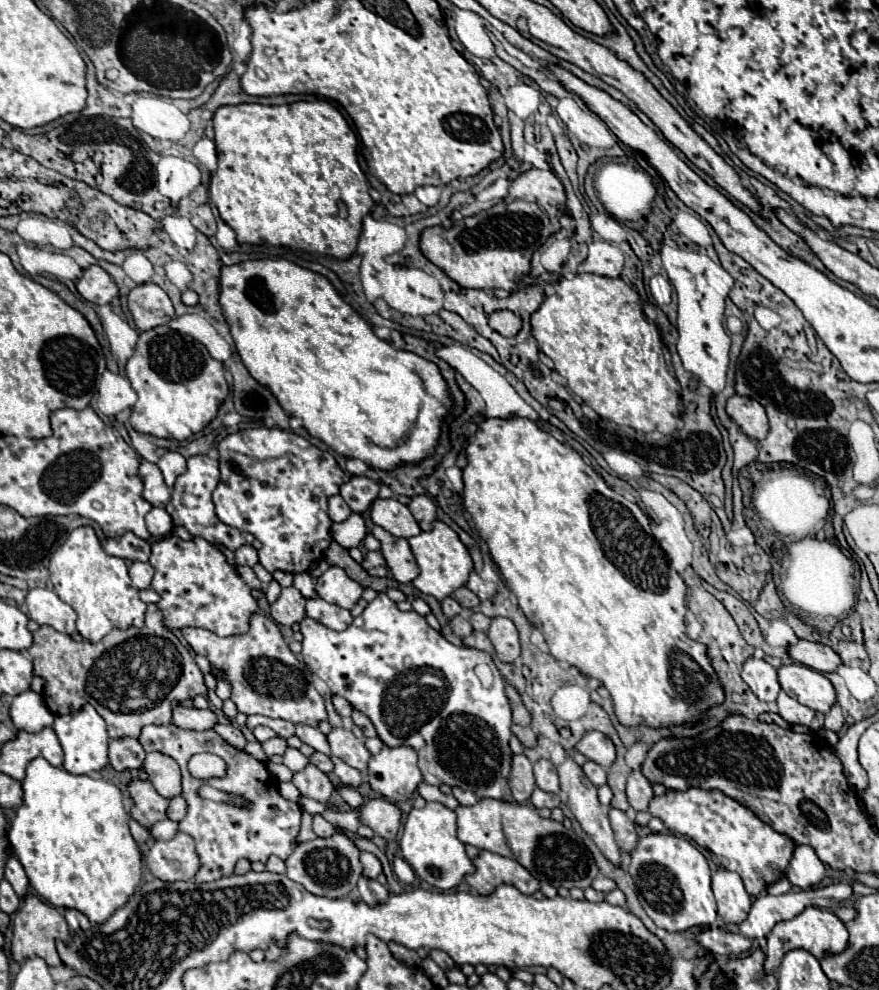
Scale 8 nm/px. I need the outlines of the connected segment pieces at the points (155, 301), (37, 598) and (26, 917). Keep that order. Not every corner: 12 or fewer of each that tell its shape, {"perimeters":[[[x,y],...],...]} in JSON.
{"perimeters":[[[154,283],[128,295],[128,309],[140,331],[174,319],[168,295]],[[50,589],[26,595],[28,617],[72,635],[76,613]],[[26,895],[12,917],[12,957],[62,965],[70,941],[62,913]]]}

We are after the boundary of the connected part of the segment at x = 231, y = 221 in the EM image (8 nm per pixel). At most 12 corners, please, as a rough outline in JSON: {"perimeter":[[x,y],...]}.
{"perimeter":[[328,101],[214,113],[236,241],[350,259],[374,201]]}

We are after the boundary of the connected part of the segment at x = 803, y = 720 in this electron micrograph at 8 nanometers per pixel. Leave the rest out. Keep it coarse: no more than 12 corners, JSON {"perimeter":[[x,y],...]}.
{"perimeter":[[780,691],[778,715],[790,725],[810,725],[814,711]]}

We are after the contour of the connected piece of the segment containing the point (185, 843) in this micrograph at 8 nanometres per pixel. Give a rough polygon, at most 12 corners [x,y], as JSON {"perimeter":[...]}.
{"perimeter":[[178,831],[154,841],[146,865],[162,881],[198,871],[194,839]]}

